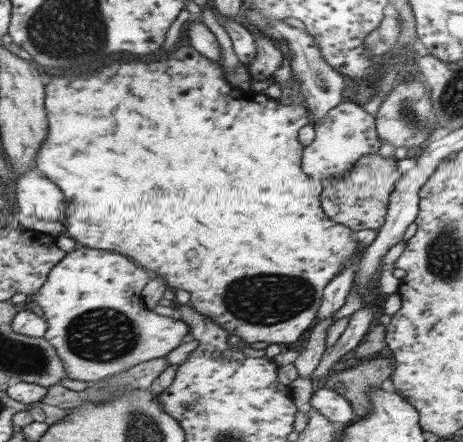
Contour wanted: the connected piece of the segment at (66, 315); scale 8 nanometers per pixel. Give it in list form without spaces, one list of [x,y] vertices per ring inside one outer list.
[[[83,247],[67,254],[50,273],[47,283],[32,298],[41,307],[48,329],[44,336],[63,359],[69,379],[84,383],[101,380],[115,373],[128,371],[142,362],[163,358],[190,337],[185,321],[167,318],[147,311],[141,300],[142,292],[150,284],[149,272],[131,262],[127,256],[113,251]]]

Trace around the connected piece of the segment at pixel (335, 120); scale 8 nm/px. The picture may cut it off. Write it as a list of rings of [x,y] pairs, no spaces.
[[[351,101],[339,103],[313,124],[313,128],[314,139],[302,150],[302,170],[319,181],[333,180],[335,174],[344,174],[362,156],[376,154],[379,150],[374,115],[367,114],[360,105]]]

